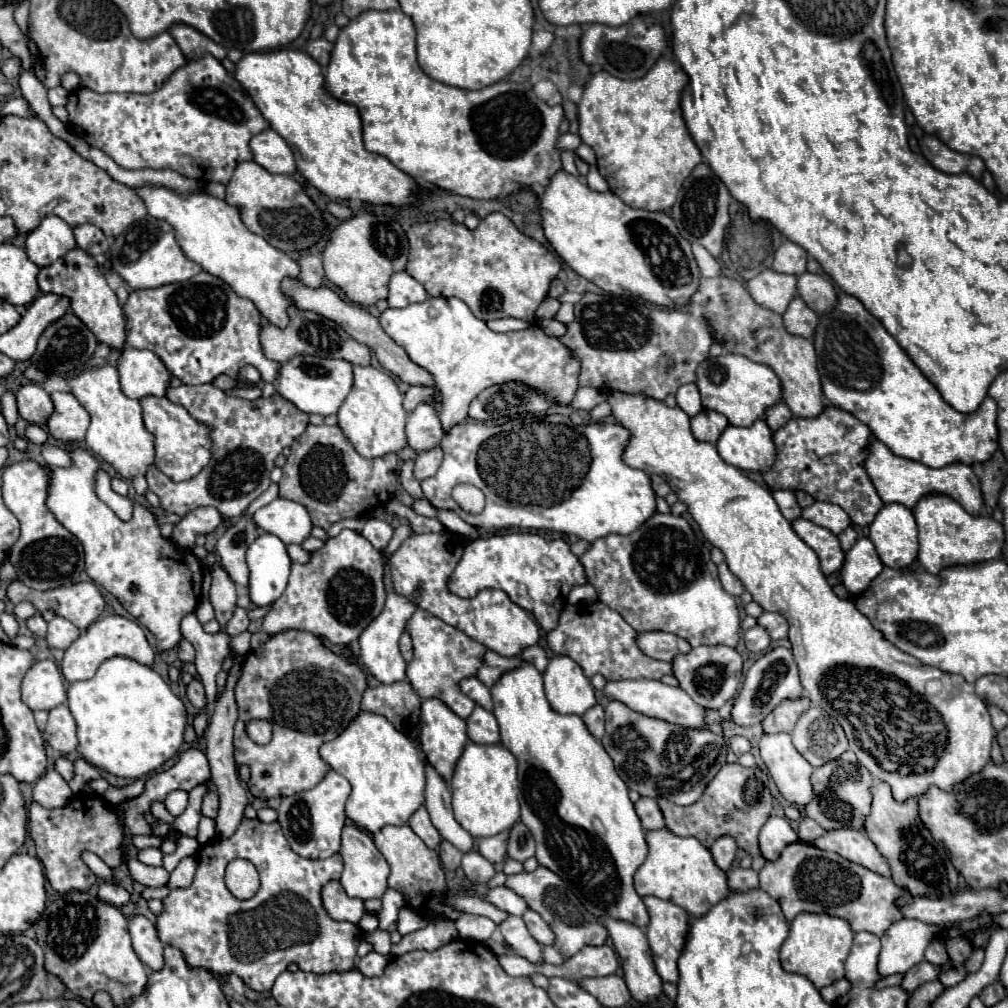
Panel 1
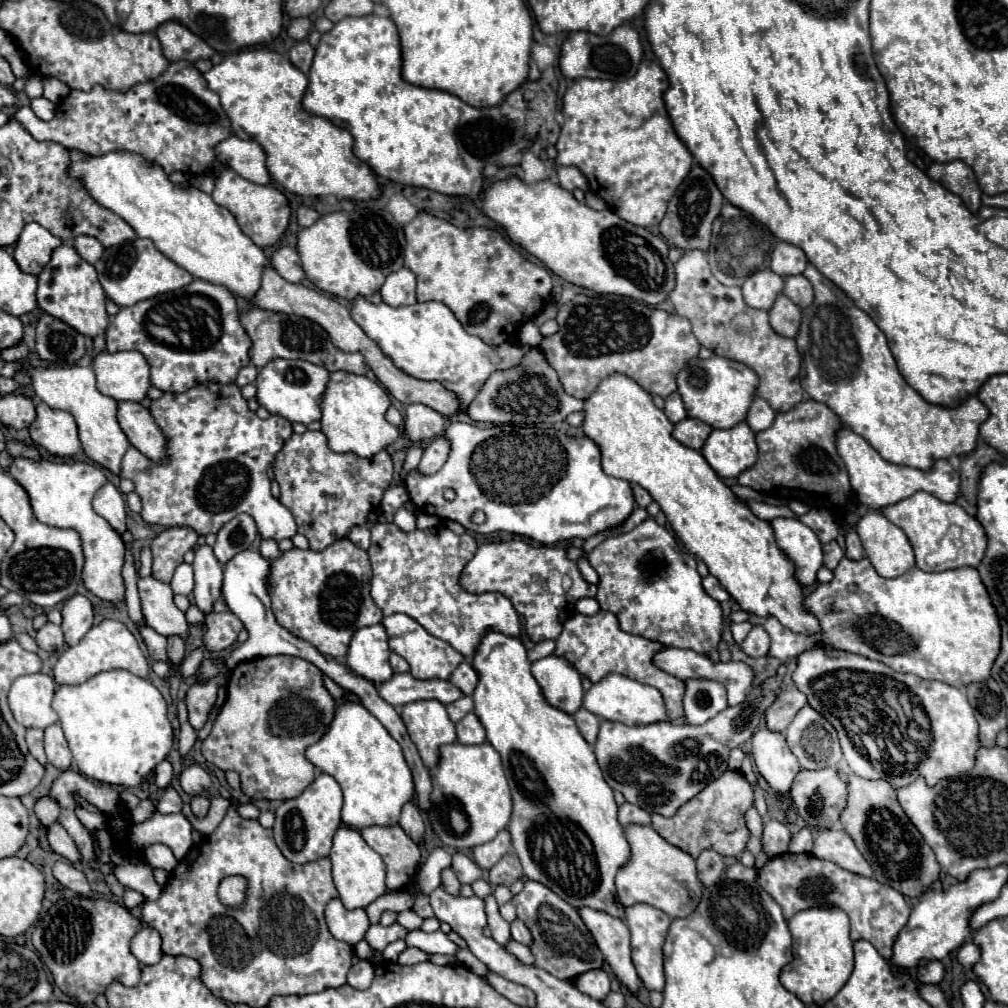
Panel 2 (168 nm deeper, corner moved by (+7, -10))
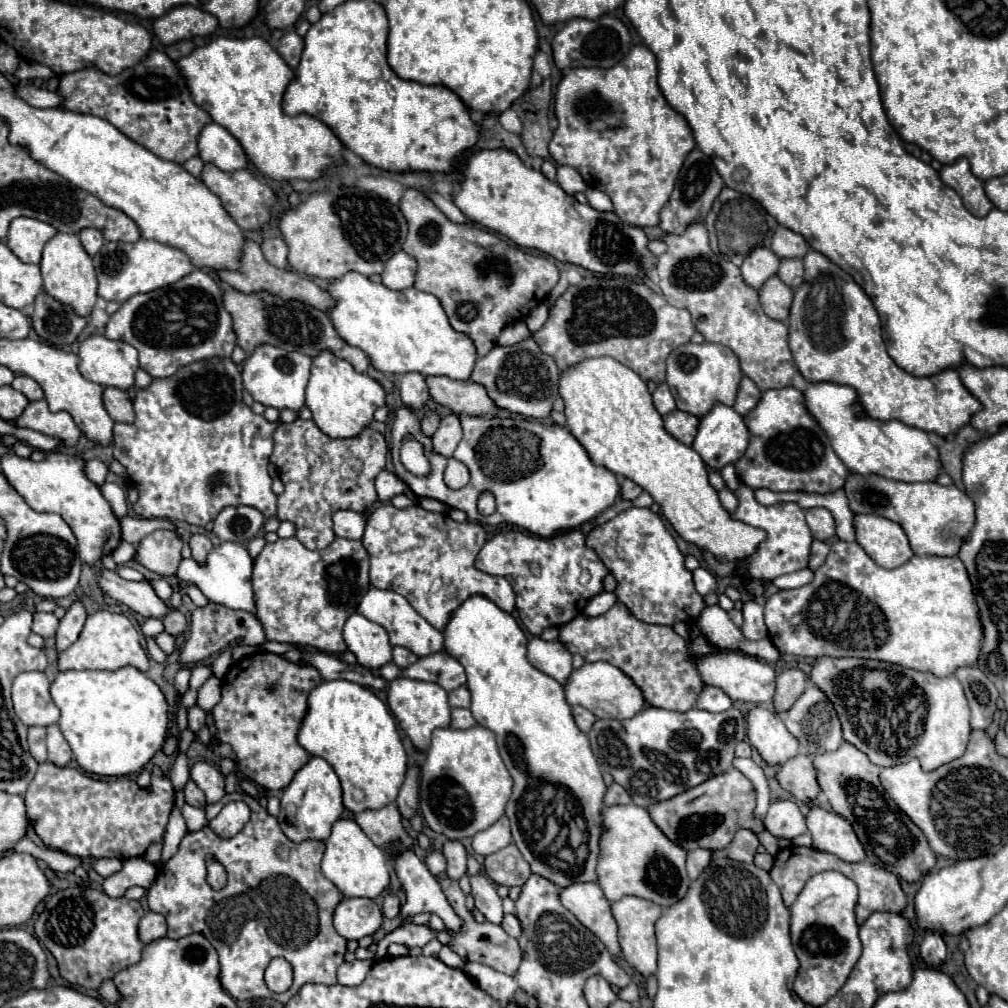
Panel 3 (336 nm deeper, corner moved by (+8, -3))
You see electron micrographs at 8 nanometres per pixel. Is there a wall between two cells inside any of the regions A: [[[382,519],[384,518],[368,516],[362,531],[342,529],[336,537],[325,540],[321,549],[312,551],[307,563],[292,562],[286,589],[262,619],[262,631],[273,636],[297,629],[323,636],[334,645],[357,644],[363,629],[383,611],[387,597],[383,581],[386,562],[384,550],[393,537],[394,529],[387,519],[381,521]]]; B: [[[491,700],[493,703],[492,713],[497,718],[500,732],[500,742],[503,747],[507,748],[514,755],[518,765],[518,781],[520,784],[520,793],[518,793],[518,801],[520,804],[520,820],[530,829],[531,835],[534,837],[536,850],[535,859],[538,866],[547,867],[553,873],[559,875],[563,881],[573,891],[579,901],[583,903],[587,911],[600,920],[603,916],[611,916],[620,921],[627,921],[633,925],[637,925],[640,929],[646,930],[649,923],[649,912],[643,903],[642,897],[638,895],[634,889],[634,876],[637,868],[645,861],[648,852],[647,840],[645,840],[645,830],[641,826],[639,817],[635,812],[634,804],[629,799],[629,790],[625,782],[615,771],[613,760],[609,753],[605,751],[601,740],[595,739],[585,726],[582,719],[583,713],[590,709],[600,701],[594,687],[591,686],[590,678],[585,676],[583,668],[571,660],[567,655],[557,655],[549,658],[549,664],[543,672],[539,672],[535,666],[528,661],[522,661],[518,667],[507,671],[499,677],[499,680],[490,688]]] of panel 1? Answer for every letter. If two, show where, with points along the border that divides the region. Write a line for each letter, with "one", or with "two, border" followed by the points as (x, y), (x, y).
A: two, border (359, 532), (377, 549), (383, 552)
B: two, border (542, 672), (543, 689), (550, 706), (558, 712), (574, 713), (581, 716)

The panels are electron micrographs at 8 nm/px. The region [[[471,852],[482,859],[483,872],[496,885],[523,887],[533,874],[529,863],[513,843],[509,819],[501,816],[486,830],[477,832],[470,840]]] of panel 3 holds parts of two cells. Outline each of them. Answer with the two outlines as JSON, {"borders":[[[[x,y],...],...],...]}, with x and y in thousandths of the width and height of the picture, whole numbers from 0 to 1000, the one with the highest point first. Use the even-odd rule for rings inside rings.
{"borders":[[[[503,809],[497,810],[482,823],[473,825],[466,833],[467,836],[469,836],[469,842],[466,841],[466,843],[475,852],[491,847],[491,845],[508,837],[509,832]]],[[[511,836],[478,852],[479,865],[492,878],[519,880],[529,867]]]]}

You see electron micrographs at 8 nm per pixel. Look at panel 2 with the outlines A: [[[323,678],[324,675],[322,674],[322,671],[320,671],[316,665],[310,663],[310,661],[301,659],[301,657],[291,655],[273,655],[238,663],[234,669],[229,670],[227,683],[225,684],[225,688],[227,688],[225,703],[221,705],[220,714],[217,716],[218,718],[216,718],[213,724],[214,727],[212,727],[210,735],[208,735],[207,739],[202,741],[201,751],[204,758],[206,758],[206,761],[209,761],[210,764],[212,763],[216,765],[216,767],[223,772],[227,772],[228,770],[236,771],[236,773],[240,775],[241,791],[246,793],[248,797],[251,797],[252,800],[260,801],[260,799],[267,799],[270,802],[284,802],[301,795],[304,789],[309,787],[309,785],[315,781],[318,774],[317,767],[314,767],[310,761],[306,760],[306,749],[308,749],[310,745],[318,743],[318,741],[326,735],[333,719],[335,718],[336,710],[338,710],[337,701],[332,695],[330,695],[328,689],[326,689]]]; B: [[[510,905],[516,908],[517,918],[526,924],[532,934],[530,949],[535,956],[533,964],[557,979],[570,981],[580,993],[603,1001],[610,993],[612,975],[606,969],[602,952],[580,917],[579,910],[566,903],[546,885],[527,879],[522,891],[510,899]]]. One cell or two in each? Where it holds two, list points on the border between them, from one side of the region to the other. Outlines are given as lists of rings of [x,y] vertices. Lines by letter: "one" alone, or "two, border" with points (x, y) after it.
A: one
B: two, border (605, 967), (590, 968), (577, 974), (570, 981)

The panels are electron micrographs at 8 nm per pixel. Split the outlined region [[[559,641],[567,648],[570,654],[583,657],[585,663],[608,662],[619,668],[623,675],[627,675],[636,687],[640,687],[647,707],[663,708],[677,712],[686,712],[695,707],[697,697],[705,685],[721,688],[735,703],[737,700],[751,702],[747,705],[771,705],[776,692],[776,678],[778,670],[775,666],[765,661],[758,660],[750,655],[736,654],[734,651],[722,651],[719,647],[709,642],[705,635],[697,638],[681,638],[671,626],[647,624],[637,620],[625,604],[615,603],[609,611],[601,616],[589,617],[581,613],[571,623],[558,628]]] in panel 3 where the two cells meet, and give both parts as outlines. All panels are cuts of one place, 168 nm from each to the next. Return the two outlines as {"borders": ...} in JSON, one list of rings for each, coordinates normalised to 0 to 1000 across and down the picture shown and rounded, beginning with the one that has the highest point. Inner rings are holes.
{"borders":[[[[610,598],[604,606],[596,609],[596,611],[584,612],[576,608],[569,615],[566,615],[566,618],[559,620],[554,625],[555,636],[558,636],[559,641],[563,643],[565,649],[576,650],[580,658],[597,656],[611,661],[618,667],[618,670],[622,670],[623,674],[630,678],[631,682],[635,682],[642,701],[648,700],[672,706],[681,706],[685,702],[688,702],[691,691],[699,683],[699,676],[691,664],[692,656],[702,649],[716,647],[713,642],[703,637],[703,634],[697,629],[686,635],[676,633],[666,621],[636,617],[617,598]]],[[[716,646],[705,648],[695,653],[691,658],[693,670],[699,676],[699,680],[715,683],[729,697],[731,694],[745,696],[741,699],[765,699],[770,687],[770,673],[772,665],[769,661],[759,656],[752,655],[744,650],[730,649],[728,646]]]]}

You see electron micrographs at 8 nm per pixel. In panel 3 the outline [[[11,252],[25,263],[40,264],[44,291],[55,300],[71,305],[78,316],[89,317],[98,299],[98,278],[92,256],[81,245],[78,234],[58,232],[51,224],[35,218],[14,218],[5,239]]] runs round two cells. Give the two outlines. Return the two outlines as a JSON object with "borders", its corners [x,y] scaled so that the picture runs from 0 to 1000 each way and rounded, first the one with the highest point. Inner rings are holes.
{"borders":[[[[14,216],[5,237],[11,250],[25,261],[40,262],[45,241],[57,232],[51,222],[35,216]]],[[[58,230],[45,241],[40,260],[40,270],[43,275],[44,289],[55,298],[70,303],[77,313],[88,314],[97,297],[97,276],[91,254],[86,252],[80,243],[77,232]]]]}

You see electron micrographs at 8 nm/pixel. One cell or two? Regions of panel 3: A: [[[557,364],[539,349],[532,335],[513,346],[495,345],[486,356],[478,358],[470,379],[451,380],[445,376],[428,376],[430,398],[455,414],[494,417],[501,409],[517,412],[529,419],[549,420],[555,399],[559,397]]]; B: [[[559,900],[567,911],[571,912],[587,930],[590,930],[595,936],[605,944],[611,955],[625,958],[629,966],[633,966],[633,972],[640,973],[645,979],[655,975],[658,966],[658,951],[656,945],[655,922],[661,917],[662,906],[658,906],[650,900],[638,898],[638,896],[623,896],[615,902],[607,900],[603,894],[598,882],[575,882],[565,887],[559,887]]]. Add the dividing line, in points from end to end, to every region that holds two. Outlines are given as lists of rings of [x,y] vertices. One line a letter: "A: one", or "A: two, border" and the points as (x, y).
A: two, border (470, 379), (481, 384), (494, 402), (502, 408)
B: two, border (610, 903), (610, 911), (617, 927), (620, 955)

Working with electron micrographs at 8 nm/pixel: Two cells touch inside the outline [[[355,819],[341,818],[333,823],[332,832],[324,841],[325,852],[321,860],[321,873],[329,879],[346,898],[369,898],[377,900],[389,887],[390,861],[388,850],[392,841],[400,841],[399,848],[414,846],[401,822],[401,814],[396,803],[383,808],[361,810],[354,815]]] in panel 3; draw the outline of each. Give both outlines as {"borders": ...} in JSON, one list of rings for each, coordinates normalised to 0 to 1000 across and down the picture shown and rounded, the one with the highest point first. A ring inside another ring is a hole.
{"borders":[[[[393,797],[384,798],[380,802],[358,804],[352,807],[351,812],[352,816],[376,841],[388,843],[389,834],[397,834],[397,842],[411,839],[411,833],[398,815]]],[[[351,813],[333,813],[321,837],[318,866],[332,877],[343,891],[359,890],[374,893],[386,880],[388,858],[385,854],[385,843],[370,837]]]]}

